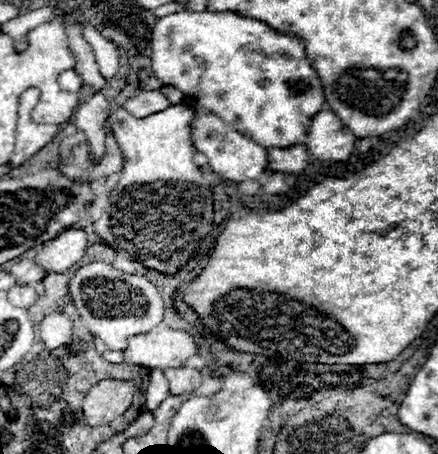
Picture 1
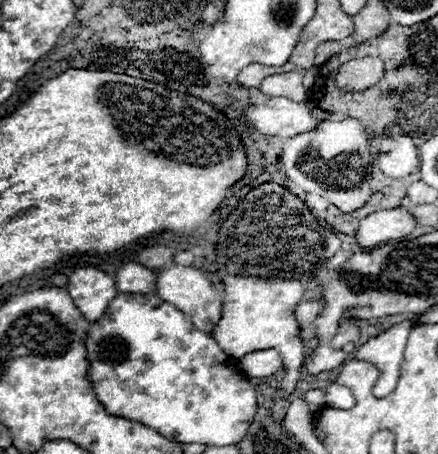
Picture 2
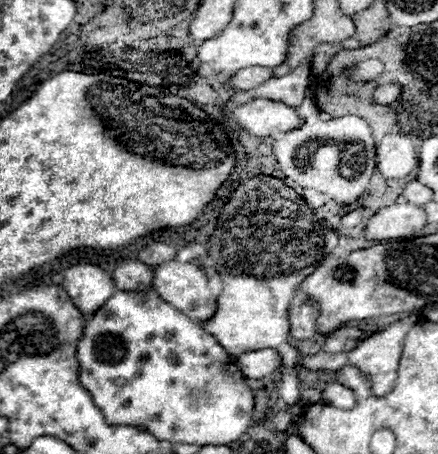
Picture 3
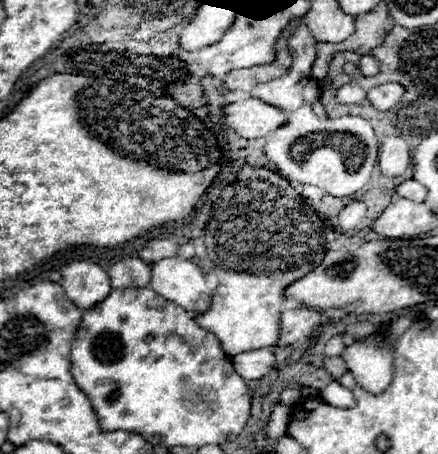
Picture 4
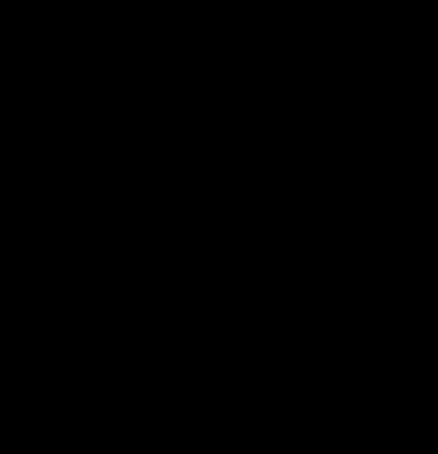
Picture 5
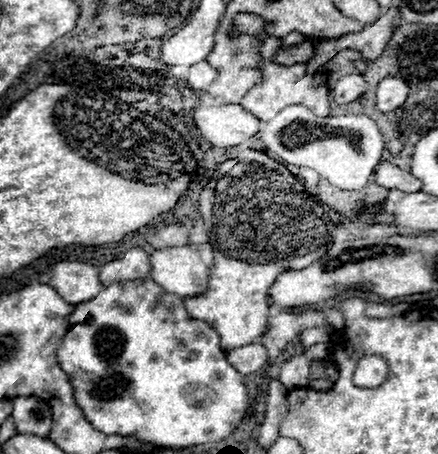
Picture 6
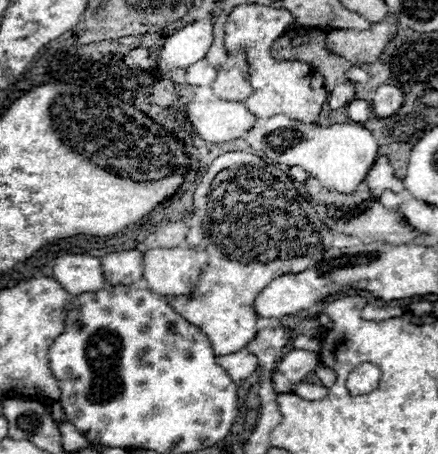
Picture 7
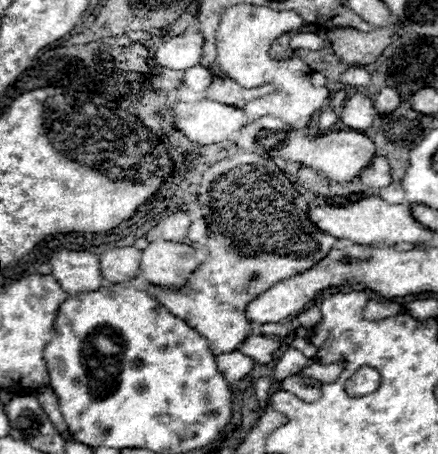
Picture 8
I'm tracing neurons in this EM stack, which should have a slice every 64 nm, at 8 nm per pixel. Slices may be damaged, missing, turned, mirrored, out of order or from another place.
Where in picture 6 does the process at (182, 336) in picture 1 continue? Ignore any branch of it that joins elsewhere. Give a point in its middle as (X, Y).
(228, 126)

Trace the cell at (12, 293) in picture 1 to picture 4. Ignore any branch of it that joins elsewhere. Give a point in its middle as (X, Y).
(410, 189)

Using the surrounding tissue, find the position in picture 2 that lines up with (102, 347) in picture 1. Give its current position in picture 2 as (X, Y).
(355, 129)

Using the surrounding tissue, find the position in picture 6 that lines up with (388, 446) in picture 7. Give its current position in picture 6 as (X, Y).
(392, 441)

